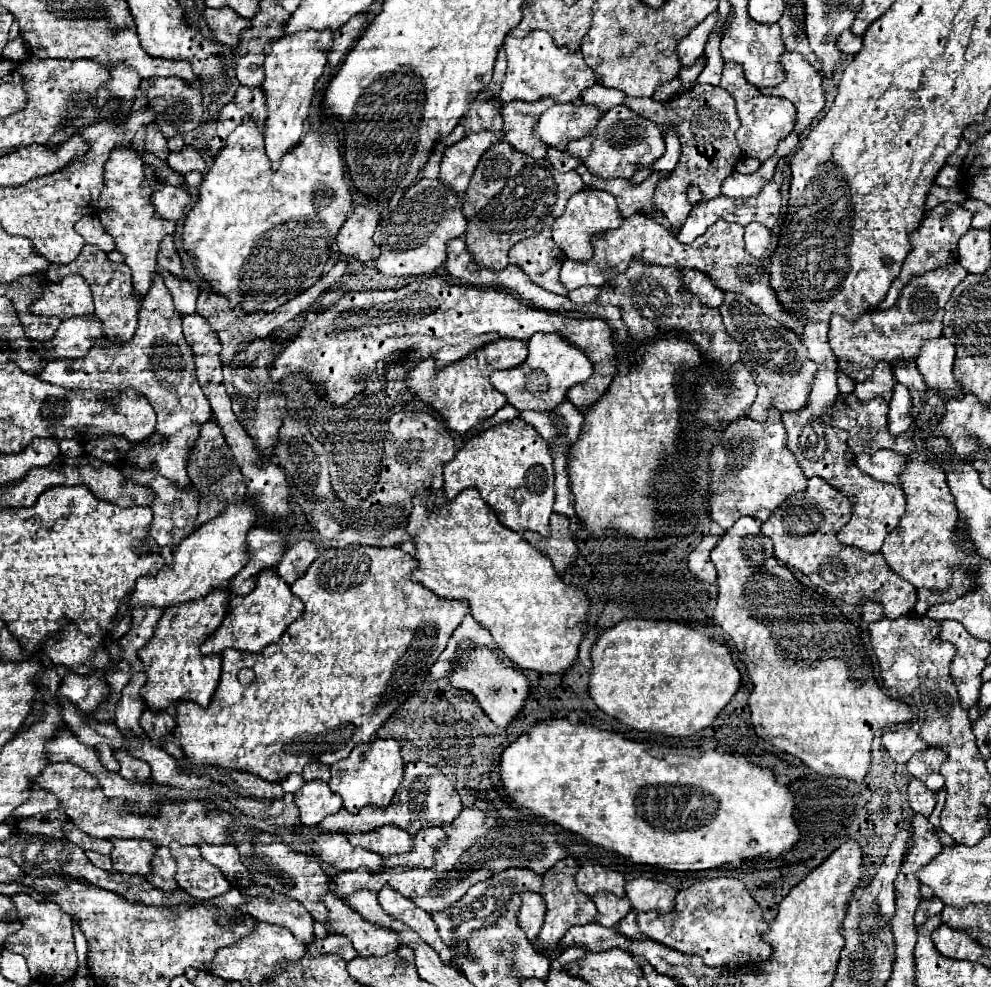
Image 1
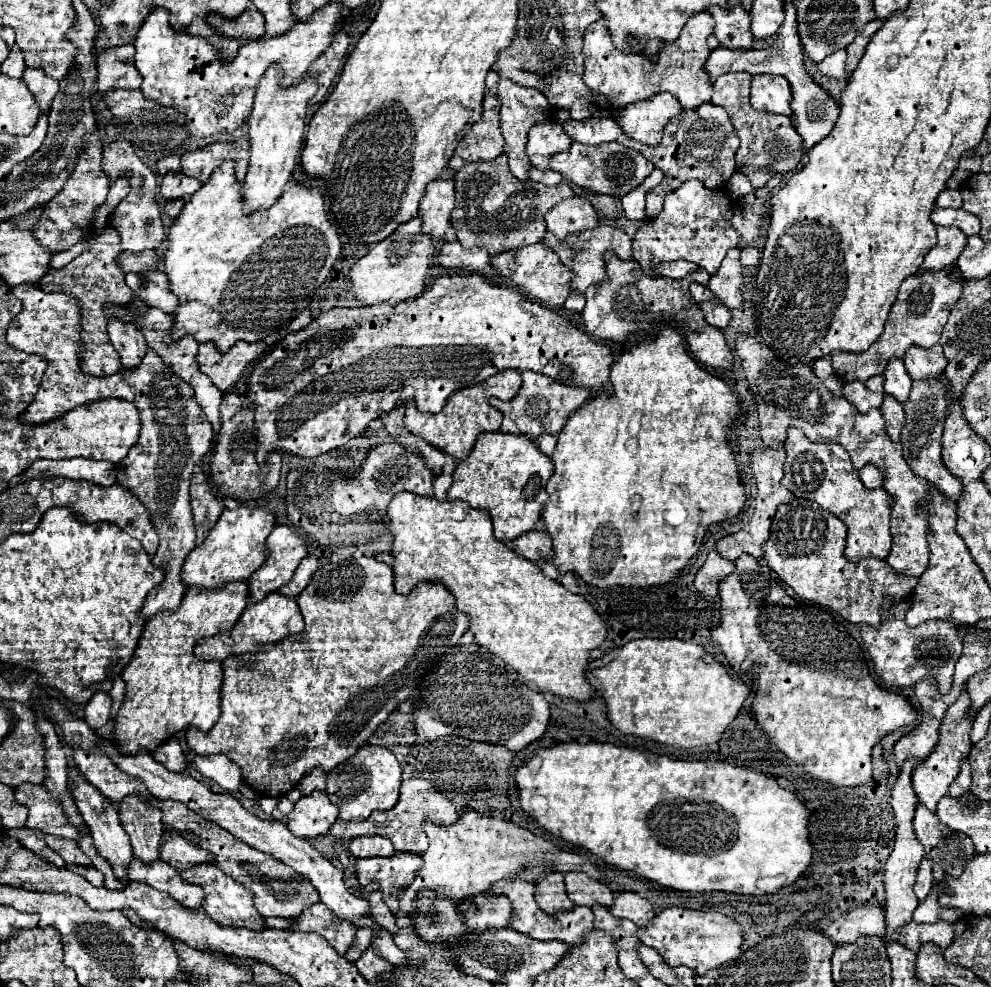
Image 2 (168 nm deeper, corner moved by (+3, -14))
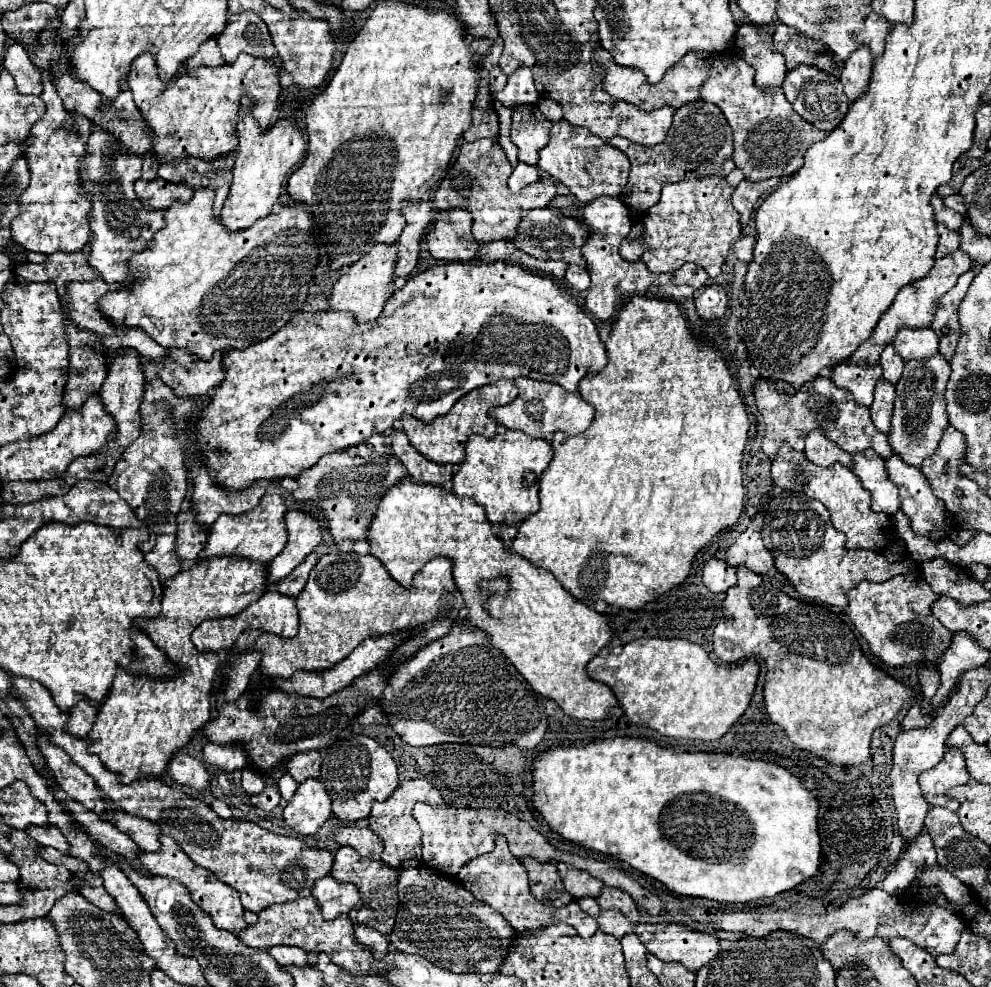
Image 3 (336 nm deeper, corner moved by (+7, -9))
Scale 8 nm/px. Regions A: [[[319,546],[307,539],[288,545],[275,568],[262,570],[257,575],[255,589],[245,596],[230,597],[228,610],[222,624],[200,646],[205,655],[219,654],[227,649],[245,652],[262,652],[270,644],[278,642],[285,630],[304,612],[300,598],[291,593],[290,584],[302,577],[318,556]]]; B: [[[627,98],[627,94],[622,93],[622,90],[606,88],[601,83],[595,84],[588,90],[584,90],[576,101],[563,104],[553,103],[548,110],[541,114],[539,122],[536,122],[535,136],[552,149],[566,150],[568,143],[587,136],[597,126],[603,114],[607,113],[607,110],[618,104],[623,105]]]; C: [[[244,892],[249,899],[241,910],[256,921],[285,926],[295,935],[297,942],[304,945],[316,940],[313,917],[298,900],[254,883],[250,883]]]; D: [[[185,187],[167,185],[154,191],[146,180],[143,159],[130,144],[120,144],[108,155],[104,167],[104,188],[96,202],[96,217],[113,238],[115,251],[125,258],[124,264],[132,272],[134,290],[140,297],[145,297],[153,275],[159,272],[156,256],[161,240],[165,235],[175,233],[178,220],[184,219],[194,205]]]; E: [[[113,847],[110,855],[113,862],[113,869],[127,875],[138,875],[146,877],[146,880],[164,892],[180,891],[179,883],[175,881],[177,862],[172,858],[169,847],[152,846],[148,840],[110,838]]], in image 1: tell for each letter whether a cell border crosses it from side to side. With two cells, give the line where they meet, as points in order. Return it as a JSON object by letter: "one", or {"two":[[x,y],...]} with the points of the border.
{"A":{"two":[[275,568],[275,572],[289,585]]},"B":{"two":[[575,103],[594,104],[603,113]]},"C":"one","D":{"two":[[153,190],[150,196],[153,214],[165,219],[171,219],[175,223]]},"E":{"two":[[157,847],[151,862],[153,868],[145,876]]}}

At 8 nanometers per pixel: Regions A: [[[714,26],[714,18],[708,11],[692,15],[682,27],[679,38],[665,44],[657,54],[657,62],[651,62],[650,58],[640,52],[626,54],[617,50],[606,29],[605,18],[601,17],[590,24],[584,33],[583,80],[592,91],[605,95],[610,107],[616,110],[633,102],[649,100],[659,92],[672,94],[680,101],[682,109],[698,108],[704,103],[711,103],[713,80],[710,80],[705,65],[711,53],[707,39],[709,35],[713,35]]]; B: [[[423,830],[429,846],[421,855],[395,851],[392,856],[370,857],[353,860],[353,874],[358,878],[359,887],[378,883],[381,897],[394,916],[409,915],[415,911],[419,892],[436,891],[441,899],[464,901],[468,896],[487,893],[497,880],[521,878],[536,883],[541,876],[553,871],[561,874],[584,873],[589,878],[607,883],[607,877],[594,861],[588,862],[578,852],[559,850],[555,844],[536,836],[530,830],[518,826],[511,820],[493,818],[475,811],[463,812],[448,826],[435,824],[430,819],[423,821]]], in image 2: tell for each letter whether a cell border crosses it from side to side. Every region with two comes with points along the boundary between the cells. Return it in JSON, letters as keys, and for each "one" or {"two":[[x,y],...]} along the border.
{"A":"one","B":{"two":[[421,855],[422,863],[418,873],[397,897],[397,908],[402,913]]}}

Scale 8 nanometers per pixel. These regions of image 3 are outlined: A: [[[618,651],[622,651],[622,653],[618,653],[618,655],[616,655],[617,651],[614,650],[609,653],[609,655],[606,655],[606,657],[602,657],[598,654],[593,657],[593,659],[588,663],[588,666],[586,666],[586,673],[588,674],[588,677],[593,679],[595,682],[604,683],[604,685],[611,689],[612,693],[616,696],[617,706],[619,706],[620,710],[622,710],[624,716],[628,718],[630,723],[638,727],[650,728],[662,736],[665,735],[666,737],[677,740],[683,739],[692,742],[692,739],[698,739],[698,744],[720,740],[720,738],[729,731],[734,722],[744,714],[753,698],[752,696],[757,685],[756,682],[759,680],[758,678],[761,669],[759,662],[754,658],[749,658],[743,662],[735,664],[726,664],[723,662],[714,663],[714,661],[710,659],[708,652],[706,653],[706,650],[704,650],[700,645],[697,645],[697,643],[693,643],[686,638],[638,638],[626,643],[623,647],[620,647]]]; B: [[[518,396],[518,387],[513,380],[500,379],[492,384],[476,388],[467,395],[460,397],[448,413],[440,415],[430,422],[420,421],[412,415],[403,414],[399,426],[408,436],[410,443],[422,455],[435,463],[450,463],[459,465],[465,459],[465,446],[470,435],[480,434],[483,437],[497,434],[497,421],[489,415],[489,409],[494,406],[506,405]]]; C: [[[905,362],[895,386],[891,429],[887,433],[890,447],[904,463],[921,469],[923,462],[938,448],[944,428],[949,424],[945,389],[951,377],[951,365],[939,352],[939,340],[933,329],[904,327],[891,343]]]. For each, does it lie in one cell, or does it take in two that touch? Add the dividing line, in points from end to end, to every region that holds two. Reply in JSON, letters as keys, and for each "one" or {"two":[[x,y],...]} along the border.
{"A":"one","B":"one","C":{"two":[[938,352],[927,358],[912,358],[905,362]]}}

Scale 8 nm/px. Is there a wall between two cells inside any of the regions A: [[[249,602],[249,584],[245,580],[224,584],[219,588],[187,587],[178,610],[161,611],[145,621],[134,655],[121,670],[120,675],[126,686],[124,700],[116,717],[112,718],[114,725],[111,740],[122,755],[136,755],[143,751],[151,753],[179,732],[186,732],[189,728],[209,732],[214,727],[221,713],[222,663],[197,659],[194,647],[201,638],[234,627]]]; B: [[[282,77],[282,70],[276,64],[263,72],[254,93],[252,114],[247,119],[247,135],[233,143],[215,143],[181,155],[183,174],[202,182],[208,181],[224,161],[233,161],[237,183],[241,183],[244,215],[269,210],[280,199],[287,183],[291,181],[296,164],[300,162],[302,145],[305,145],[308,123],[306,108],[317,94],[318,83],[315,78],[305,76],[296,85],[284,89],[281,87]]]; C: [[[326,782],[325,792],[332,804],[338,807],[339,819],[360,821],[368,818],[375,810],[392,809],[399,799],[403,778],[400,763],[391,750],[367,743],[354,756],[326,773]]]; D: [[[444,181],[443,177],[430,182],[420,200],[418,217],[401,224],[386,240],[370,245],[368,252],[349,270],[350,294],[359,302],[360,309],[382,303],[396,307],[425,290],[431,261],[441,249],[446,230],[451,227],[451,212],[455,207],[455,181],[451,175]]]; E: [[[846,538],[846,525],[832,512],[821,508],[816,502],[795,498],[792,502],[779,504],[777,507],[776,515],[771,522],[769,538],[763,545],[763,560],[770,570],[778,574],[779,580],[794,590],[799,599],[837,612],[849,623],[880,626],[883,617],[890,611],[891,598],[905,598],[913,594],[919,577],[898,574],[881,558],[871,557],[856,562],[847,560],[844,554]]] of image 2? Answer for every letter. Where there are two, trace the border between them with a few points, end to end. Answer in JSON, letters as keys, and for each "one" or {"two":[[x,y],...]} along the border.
{"A":"one","B":{"two":[[247,134],[248,160],[241,183]]},"C":"one","D":{"two":[[416,217],[420,220],[421,224],[419,230],[441,242]]},"E":"one"}

